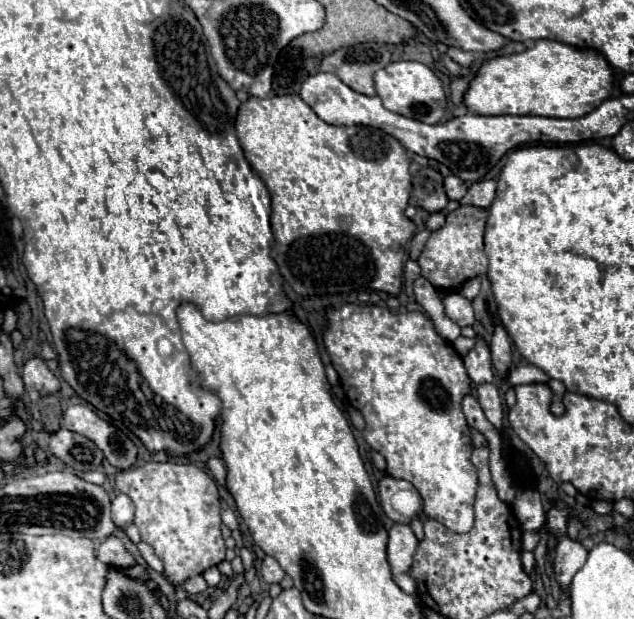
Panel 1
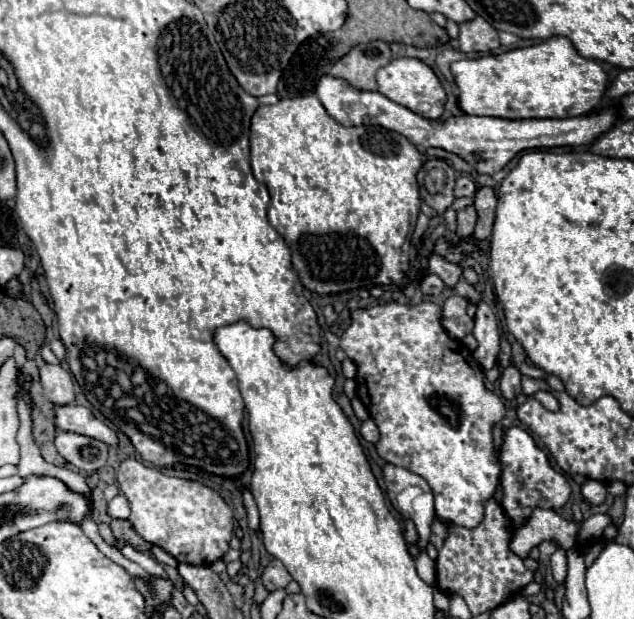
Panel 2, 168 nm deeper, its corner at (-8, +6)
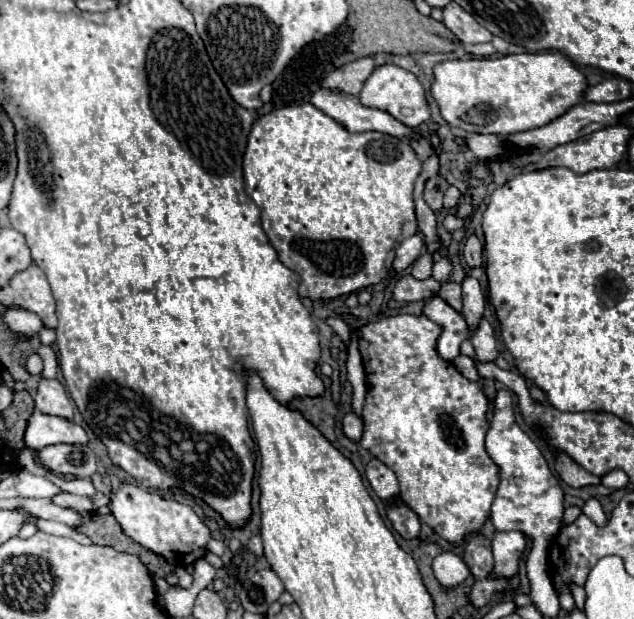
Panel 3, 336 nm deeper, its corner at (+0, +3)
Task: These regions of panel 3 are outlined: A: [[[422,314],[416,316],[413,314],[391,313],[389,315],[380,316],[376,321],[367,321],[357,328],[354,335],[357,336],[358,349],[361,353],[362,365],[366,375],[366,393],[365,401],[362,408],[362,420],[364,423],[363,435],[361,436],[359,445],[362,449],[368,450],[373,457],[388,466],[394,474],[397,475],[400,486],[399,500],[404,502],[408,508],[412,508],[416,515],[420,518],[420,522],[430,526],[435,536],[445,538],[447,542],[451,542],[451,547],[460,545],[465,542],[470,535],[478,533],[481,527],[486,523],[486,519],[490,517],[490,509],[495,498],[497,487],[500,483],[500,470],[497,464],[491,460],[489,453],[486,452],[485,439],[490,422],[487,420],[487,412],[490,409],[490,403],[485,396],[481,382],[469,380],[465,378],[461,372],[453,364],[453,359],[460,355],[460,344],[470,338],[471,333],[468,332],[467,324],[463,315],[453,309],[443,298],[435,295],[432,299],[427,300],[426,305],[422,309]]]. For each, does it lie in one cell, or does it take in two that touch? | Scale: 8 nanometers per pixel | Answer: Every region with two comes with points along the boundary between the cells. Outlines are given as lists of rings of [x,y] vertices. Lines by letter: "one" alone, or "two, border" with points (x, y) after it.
A: two, border (422, 314), (424, 313), (440, 329), (435, 340), (436, 351), (444, 359), (451, 361)

